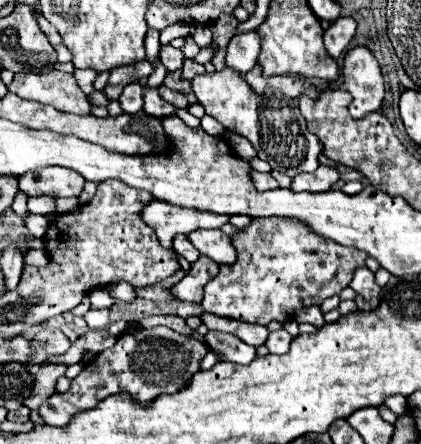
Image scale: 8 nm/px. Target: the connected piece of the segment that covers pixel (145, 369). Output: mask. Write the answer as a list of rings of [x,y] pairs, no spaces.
[[[156,326],[156,328],[150,328],[150,330],[144,330],[144,328],[132,328],[132,330],[126,330],[124,334],[120,334],[116,338],[116,344],[100,354],[96,354],[86,366],[84,370],[72,380],[72,386],[68,392],[64,394],[54,394],[48,404],[42,404],[40,406],[40,416],[44,418],[46,424],[52,424],[52,426],[64,426],[72,414],[76,412],[82,412],[82,410],[88,410],[88,408],[94,408],[100,400],[108,398],[110,394],[118,394],[118,392],[128,392],[136,402],[140,404],[146,404],[146,402],[152,402],[156,396],[160,394],[174,394],[178,392],[180,388],[186,386],[186,382],[192,378],[192,374],[196,374],[200,370],[200,360],[204,358],[204,354],[208,352],[208,346],[204,342],[198,342],[194,336],[182,336],[182,334],[176,334],[174,330],[166,328],[166,326]]]

